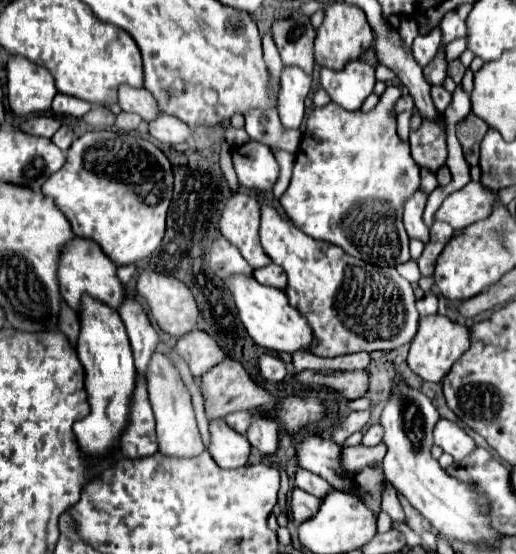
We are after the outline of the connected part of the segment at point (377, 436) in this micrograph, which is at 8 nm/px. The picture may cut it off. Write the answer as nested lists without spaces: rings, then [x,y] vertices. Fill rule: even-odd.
[[[374,424],[374,426],[370,426],[368,432],[364,434],[362,444],[364,444],[364,446],[376,446],[376,444],[380,444],[380,442],[382,442],[382,428],[380,428],[380,424]]]

